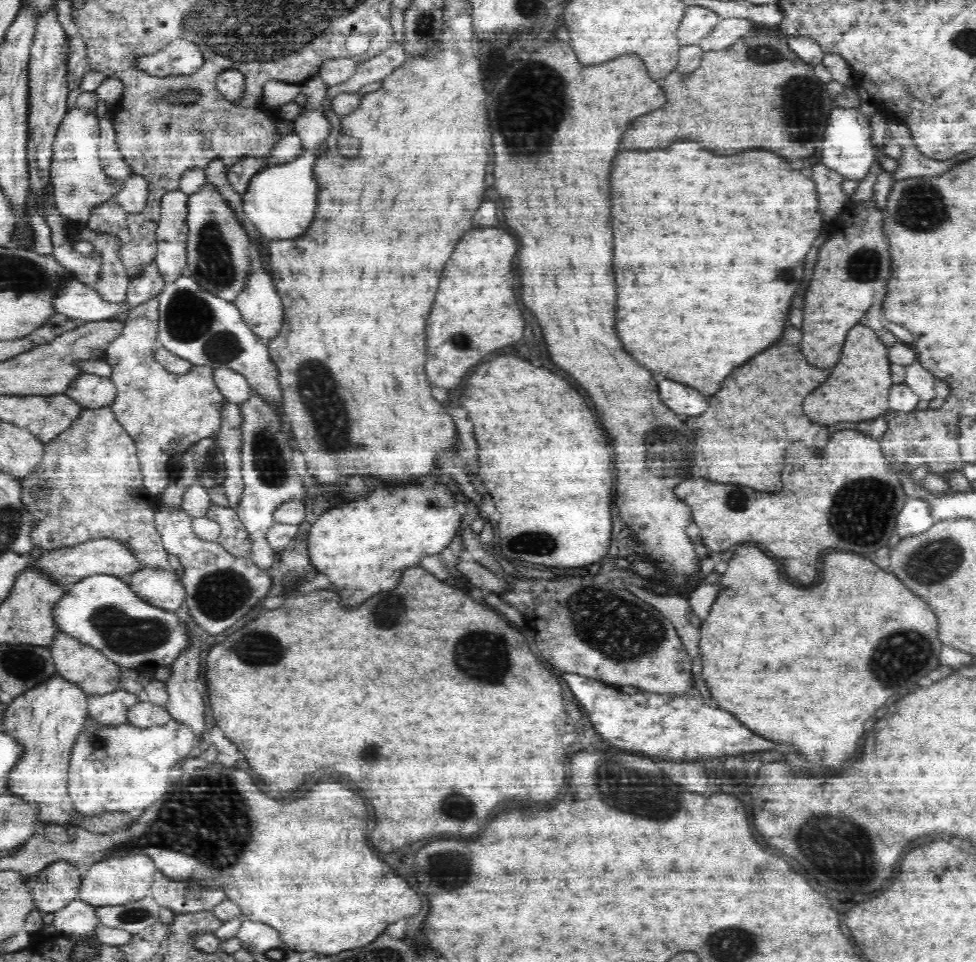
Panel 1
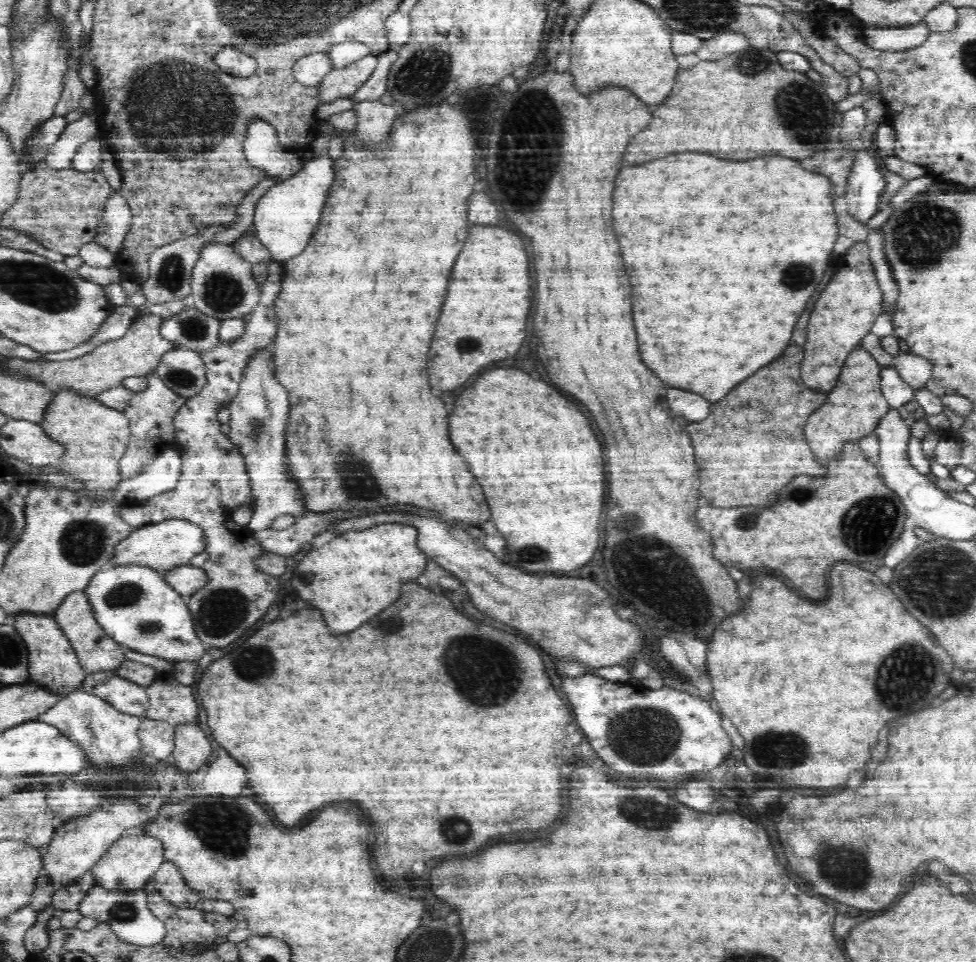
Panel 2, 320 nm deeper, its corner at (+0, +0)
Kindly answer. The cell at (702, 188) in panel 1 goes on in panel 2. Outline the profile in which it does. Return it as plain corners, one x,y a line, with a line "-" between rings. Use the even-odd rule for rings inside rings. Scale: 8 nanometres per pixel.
700,152
674,154
668,158
652,160
644,166
624,168
618,174
616,190
614,190
614,232
618,236
624,266
626,266
630,284
632,284
634,324
636,324
636,332
638,332
640,354
642,354
644,364
650,370
654,370
656,376
660,376
660,380
664,384
668,384
672,388
684,388
688,392
702,394
706,400
716,402
716,400
722,400
740,380
746,380
748,376
752,376
752,372
756,372
764,364
772,362
776,356
780,356
784,352
784,348
788,348
792,328
794,328
796,320
800,318
800,314
804,312
804,308
806,308
804,304
808,304
808,300
812,298
814,288
820,284
824,268
830,260
834,242
839,238
832,188
828,188
829,180
824,180
824,178
825,176
821,174
816,176
812,172
806,172
796,160
782,158
782,156
762,156
762,158
754,158
754,160
746,160
746,162
730,162
730,160
720,160
716,156
708,156
708,154
700,154

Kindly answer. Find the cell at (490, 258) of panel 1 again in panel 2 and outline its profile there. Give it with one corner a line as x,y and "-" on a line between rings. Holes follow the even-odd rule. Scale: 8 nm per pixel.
472,226
452,270
448,296
432,340
428,360
430,384
440,390
452,390
466,384
484,366
514,356
526,338
526,322
532,308
530,292
528,254
520,236
498,226

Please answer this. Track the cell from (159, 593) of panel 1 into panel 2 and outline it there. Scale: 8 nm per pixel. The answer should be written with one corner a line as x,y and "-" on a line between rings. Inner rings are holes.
191,564
168,569
162,573
162,576
165,583
178,595
193,595
207,582
204,569

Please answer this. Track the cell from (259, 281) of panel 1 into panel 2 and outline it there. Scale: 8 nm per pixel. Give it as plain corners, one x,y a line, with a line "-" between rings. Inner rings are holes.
273,345
258,347
245,364
241,376
240,388
232,402
230,411
229,440
244,459
249,478
249,497
253,497
254,510
250,522
246,525
250,532
269,528
275,518
281,514
304,515
307,513
306,495
302,483
288,471
287,424
291,412
288,391
276,380
272,366

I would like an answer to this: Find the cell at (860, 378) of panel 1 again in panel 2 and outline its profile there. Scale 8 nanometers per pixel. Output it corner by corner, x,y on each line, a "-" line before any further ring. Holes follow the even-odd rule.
858,346
849,353
844,366
841,368
836,386
827,393
827,399
824,404
817,407
814,414
808,417
804,425
807,442
808,444
812,444
812,450
814,450
816,459
820,462
827,464
829,461
835,459
837,454
840,454
840,450
842,450
841,446
844,446
846,442
858,444
861,438
873,434
879,420
887,414
890,405
880,389
882,370
883,367
878,364
878,361
867,349

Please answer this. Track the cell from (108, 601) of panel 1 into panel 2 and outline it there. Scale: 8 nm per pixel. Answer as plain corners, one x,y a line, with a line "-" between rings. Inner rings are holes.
108,566
100,569
84,590
101,630
120,646
168,662
196,662
207,647
195,633
188,605
166,583
161,571
150,567

